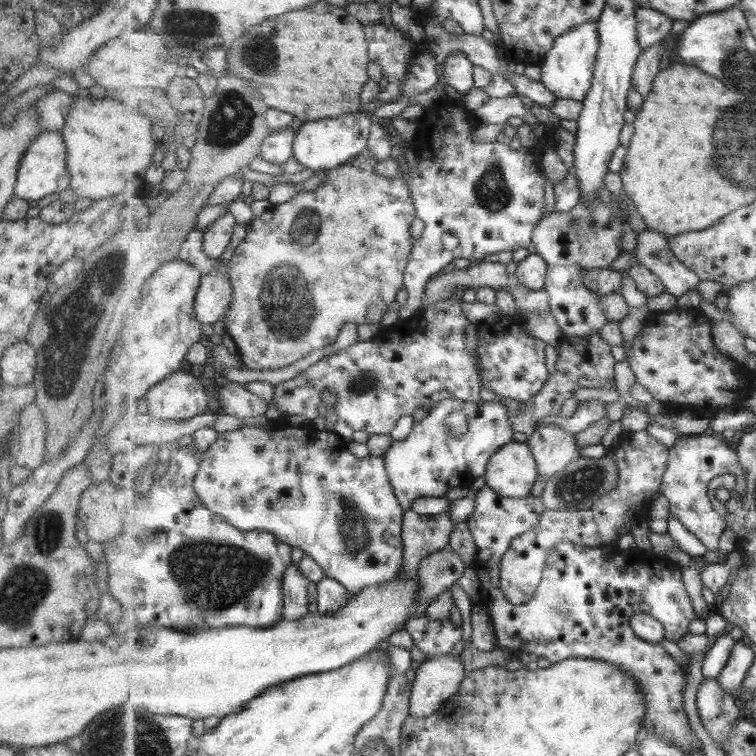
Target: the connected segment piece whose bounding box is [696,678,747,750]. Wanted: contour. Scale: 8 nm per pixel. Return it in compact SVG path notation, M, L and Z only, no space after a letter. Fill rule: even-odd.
M703 679L696 695L696 706L707 734L723 750L734 722L747 715L740 702L725 692L718 680Z

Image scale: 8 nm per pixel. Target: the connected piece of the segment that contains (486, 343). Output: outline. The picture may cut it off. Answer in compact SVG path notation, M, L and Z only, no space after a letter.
M507 315L496 323L480 323L476 357L482 384L498 398L505 396L529 403L551 377L545 362L545 346L547 343L544 340L526 331L526 315Z

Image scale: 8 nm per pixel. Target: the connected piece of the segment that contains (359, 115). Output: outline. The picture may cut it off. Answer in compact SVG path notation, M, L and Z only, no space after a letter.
M361 110L353 114L303 123L296 133L294 156L312 171L326 172L338 168L367 149L371 122L369 116Z

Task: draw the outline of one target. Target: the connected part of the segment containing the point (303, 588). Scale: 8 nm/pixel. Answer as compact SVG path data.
M293 563L284 576L284 620L294 621L309 613L309 584L311 581Z

